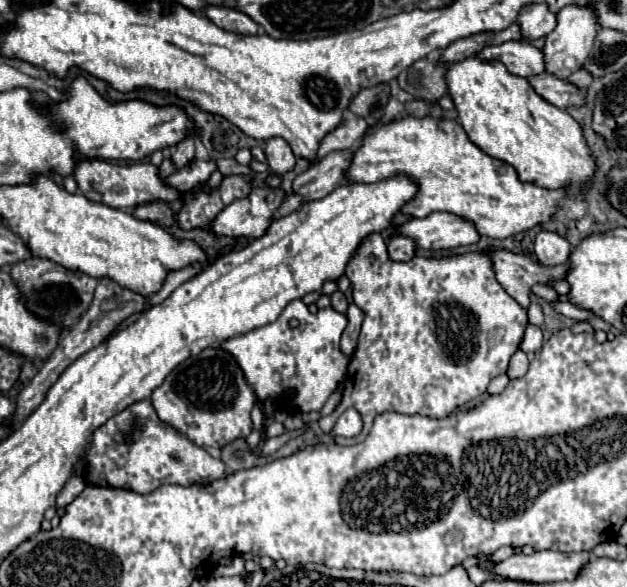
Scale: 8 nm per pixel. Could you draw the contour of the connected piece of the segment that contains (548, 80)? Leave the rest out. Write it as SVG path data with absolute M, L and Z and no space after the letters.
M540 73L540 75L532 75L528 77L528 83L532 85L532 89L546 99L548 103L552 103L554 107L566 109L570 105L582 105L584 103L584 95L586 91L570 85L568 81L562 79L552 79L552 75L548 73Z

